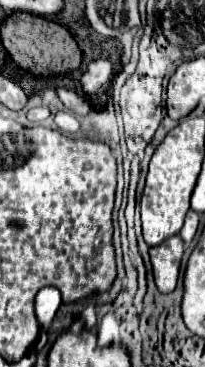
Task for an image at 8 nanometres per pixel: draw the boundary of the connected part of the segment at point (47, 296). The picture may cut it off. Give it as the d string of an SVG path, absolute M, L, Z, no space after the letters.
M44 287L36 295L36 317L43 330L48 330L60 307L60 291L56 287Z

